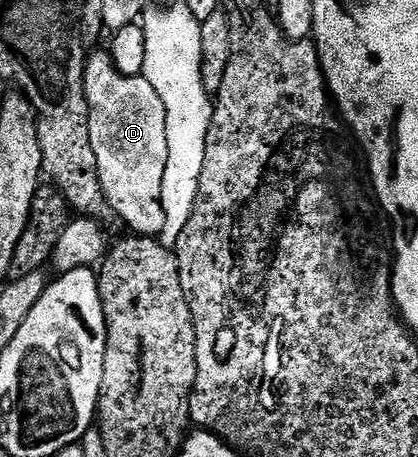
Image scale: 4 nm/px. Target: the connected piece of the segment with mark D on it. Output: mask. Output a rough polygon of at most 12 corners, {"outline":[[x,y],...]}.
{"outline":[[105,49],[84,92],[98,178],[138,236],[161,235],[164,100]]}

